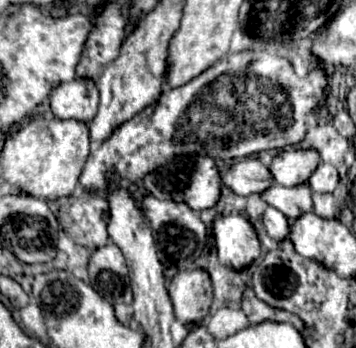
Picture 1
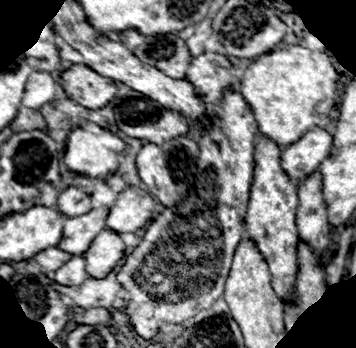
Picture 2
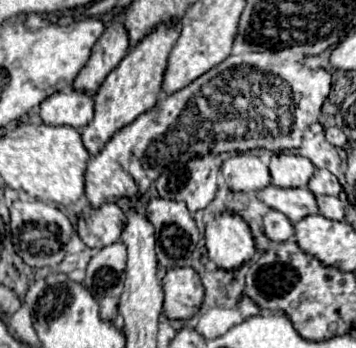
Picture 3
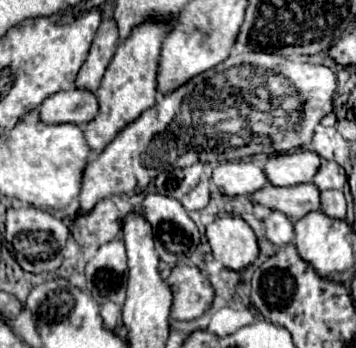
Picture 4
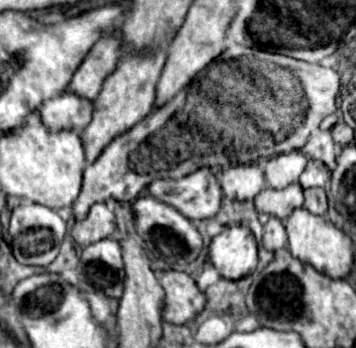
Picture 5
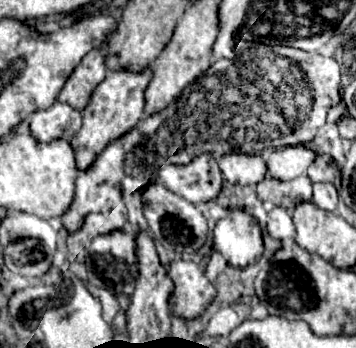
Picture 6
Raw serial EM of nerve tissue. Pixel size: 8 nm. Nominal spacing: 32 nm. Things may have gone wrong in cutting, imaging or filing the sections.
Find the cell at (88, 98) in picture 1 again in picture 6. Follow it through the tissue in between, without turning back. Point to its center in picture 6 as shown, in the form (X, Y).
(60, 121)

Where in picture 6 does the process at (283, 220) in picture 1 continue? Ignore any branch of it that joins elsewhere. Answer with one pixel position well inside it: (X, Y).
(280, 225)

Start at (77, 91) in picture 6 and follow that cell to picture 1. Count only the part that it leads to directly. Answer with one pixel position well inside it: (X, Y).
(104, 44)

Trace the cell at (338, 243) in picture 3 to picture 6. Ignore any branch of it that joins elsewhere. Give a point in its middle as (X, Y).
(324, 233)

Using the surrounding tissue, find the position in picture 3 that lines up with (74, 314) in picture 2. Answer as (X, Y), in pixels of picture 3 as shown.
(346, 150)

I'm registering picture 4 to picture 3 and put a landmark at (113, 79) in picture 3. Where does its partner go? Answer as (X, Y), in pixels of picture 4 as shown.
(112, 70)

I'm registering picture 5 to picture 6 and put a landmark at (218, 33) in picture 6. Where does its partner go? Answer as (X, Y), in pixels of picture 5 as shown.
(230, 18)

